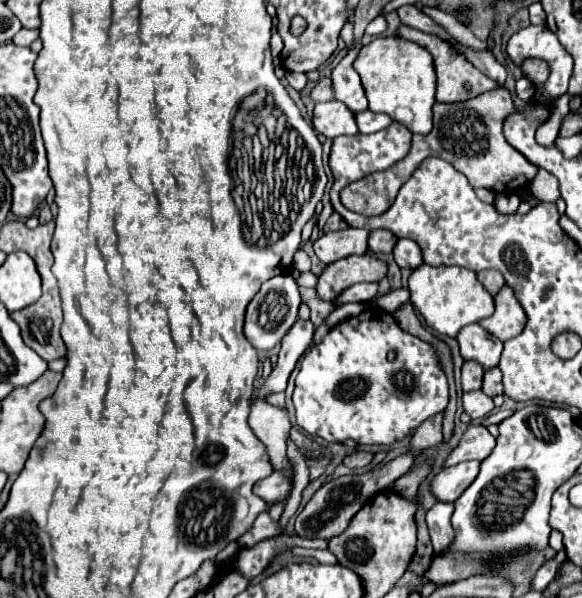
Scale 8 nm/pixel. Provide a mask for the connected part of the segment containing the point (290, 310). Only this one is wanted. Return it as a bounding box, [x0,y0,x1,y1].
[244,275,300,351]

